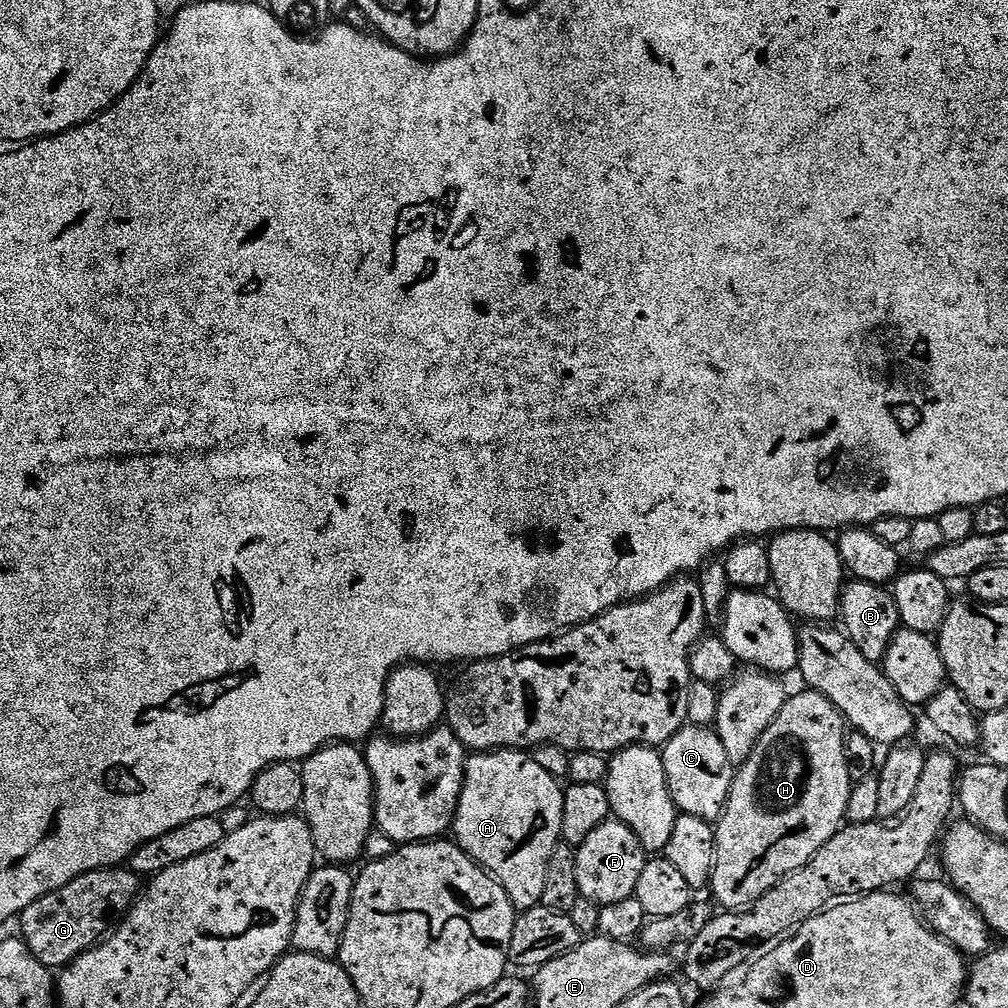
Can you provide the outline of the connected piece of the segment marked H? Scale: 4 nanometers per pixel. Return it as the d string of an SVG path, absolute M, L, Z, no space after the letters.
M803 691L785 699L775 722L768 727L767 732L780 734L776 736L776 744L767 745L763 753L760 773L756 776L756 789L751 793L750 814L730 816L730 809L725 807L724 815L714 824L717 827L716 836L709 821L677 815L670 840L664 847L663 855L682 873L682 878L686 878L693 890L706 887L712 876L712 892L716 895L715 903L720 903L721 909L743 910L755 904L758 897L766 895L783 876L810 863L816 851L830 842L833 834L840 831L845 823L844 815L852 800L853 771L846 753L846 721L821 692Z

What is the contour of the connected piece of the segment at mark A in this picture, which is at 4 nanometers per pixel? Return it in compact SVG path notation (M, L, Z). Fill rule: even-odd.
M515 748L480 750L469 755L464 765L464 788L460 791L460 801L451 826L451 831L456 832L455 843L501 884L517 910L534 908L540 904L542 890L546 890L550 854L554 854L564 834L564 788L534 757L528 755L532 754Z

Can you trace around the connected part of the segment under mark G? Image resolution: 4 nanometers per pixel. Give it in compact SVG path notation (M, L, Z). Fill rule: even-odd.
M124 866L76 876L66 886L38 898L18 917L19 935L50 970L60 970L97 943L127 913L142 891L141 877Z

